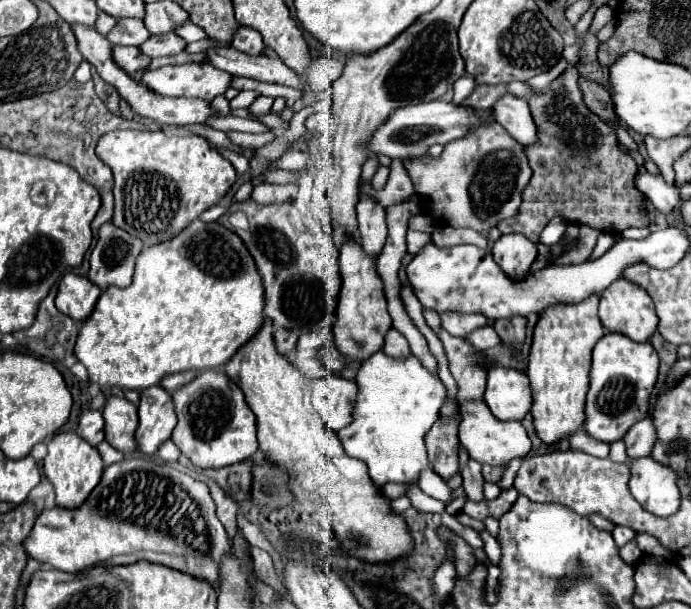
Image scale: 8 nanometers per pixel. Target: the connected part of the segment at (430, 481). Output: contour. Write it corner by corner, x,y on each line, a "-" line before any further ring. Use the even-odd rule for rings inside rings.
427,467
427,471
421,471
417,483
419,483
419,487
427,495
431,495
435,499
441,499
443,503
451,501
451,489
449,489
449,485
439,475
435,475
435,471
431,471
431,467

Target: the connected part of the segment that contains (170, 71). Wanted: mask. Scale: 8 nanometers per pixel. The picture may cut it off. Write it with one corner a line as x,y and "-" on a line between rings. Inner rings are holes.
175,65
147,71
141,79
141,85
149,91
163,97
197,97
211,101
215,95
227,91
231,75
215,69
213,65

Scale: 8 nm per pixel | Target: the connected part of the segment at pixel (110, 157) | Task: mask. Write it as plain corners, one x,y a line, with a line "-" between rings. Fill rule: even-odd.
111,131
101,135
95,155
113,173
113,223
131,235
155,245
173,239
205,209
217,205
237,179
233,165
223,159
207,139
193,133
163,131

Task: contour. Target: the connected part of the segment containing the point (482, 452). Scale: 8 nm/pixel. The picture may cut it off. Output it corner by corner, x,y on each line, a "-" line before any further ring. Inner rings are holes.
479,399
479,403
461,403
459,407
459,441
467,449
469,457
479,463
489,465
507,465
515,457
525,457
531,451
531,439
527,437
521,421
499,421
491,415
489,407

